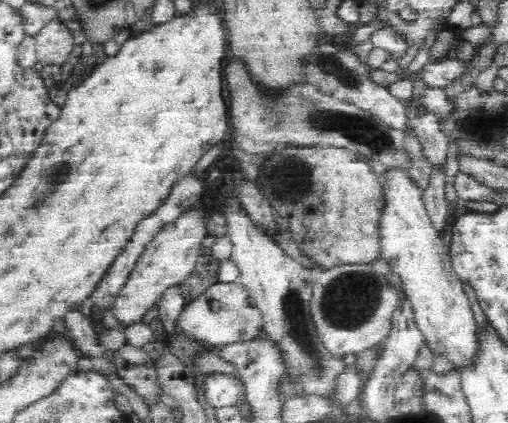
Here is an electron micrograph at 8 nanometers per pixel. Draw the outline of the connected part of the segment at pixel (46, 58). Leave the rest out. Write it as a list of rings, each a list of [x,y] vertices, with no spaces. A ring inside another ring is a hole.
[[[55,18],[40,28],[34,36],[36,57],[43,65],[63,64],[73,50],[73,35],[69,29]]]

